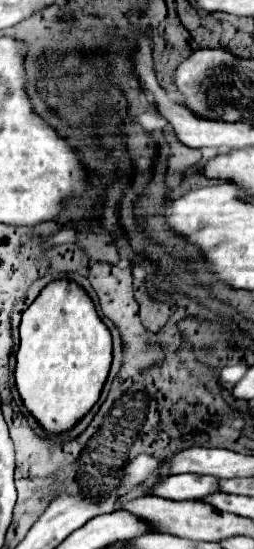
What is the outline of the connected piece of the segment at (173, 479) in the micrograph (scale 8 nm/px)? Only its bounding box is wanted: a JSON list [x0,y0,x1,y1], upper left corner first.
[147,473,219,501]

